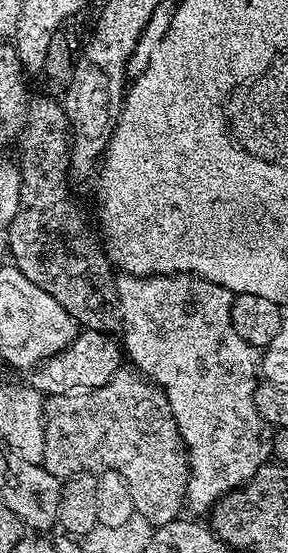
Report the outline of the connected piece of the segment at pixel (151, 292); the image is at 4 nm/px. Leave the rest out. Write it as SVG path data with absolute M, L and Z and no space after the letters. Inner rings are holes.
M120 273L115 279L115 291L119 297L117 311L123 321L121 345L126 357L138 373L166 394L173 420L179 426L179 440L186 447L189 467L186 509L191 509L195 516L206 515L219 499L250 482L261 465L259 453L263 446L265 450L265 442L259 439L261 419L255 407L256 351L241 340L237 328L233 328L233 295L224 286L196 278L193 274L156 274L138 278L136 274Z

